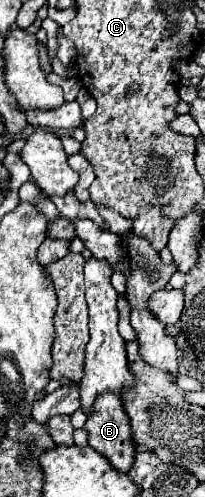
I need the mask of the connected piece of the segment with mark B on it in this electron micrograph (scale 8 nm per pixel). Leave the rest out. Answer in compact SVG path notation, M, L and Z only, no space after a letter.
M104 393L100 397L96 397L96 403L92 405L92 411L84 423L84 429L88 431L88 445L92 449L96 449L98 453L102 453L114 469L128 473L132 467L132 461L136 457L136 443L132 441L132 433L130 433L130 417L124 413L122 409L122 401L120 395L116 393Z

